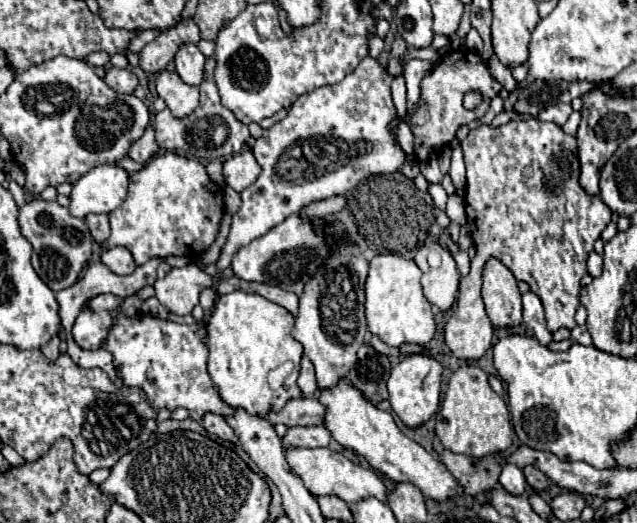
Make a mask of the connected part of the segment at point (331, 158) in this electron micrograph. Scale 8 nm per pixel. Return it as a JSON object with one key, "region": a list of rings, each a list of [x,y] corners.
{"region":[[[372,57],[362,59],[356,71],[346,75],[346,79],[300,95],[292,103],[288,115],[270,129],[266,129],[252,147],[252,153],[254,157],[258,157],[258,165],[262,167],[262,173],[250,187],[242,191],[242,207],[238,209],[238,213],[232,215],[232,229],[220,253],[218,269],[222,271],[230,267],[230,259],[234,257],[234,251],[238,251],[238,247],[244,247],[246,243],[262,237],[286,217],[300,213],[302,207],[332,195],[346,195],[368,175],[398,171],[398,167],[406,161],[406,153],[398,147],[394,135],[388,131],[388,123],[394,117],[396,109],[390,97],[390,75]]]}

